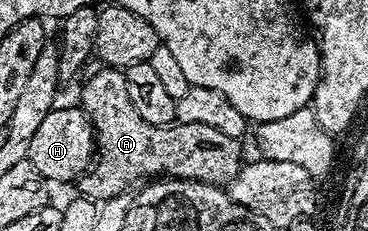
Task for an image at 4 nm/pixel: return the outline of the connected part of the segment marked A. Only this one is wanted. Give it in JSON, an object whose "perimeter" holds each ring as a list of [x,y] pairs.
{"perimeter":[[[99,67],[84,84],[80,92],[81,109],[90,118],[95,134],[96,157],[93,166],[77,179],[79,195],[99,204],[113,196],[127,193],[132,184],[139,185],[147,180],[160,177],[185,178],[195,182],[206,182],[209,186],[225,187],[244,169],[242,158],[242,142],[232,136],[224,136],[216,128],[208,124],[174,122],[169,126],[158,126],[148,123],[140,116],[140,112],[133,107],[129,98],[128,82],[125,71],[117,67]]]}

